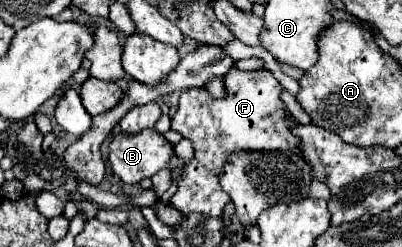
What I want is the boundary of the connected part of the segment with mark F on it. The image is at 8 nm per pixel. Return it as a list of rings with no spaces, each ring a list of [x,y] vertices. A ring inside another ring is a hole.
[[[233,66],[229,74],[223,76],[223,82],[223,98],[213,98],[207,88],[185,90],[179,98],[179,108],[171,118],[171,128],[183,134],[183,138],[189,138],[195,148],[195,158],[185,168],[179,188],[169,200],[183,214],[199,212],[205,216],[223,216],[231,198],[221,192],[219,176],[229,154],[237,154],[239,150],[295,150],[295,154],[301,154],[301,142],[297,142],[297,138],[291,134],[295,118],[287,112],[281,100],[283,86],[269,70],[241,72]]]

